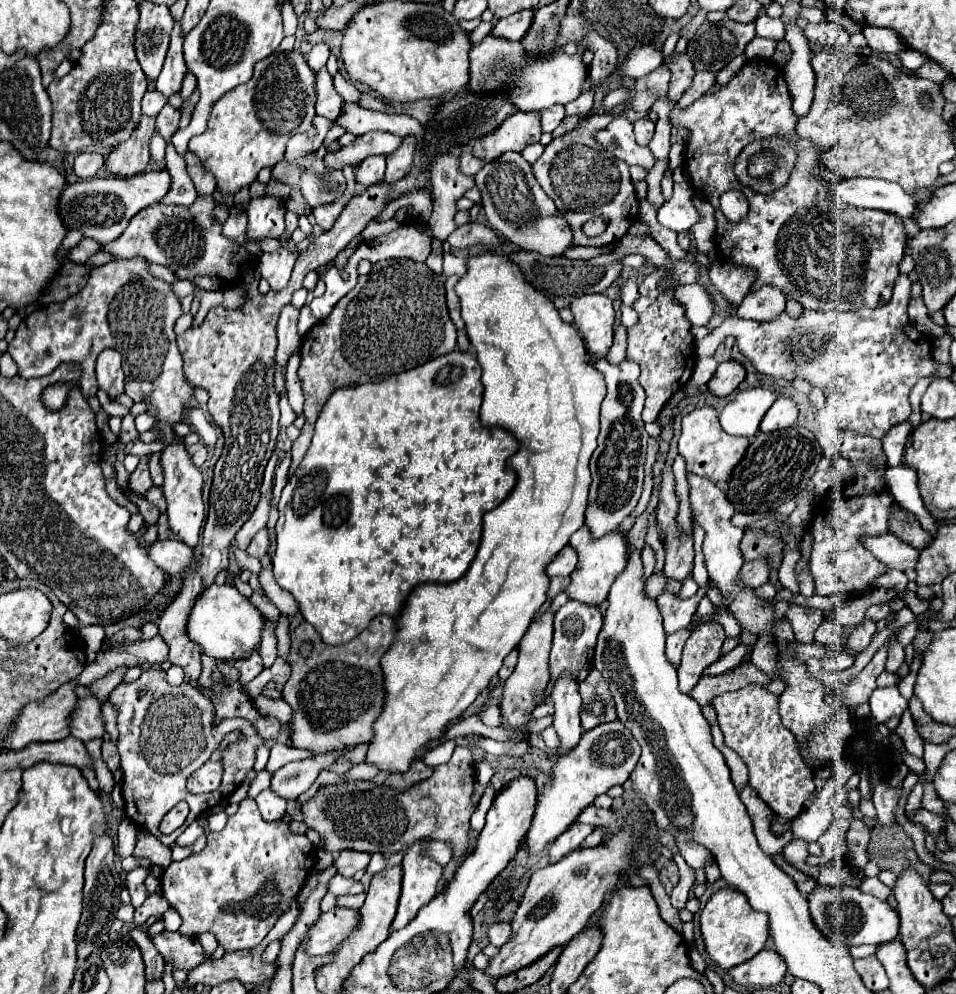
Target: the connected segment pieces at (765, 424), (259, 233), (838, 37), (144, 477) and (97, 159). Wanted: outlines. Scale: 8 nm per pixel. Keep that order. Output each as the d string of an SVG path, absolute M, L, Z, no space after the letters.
M780 396L770 410L764 414L762 422L760 422L760 430L762 432L774 432L774 430L782 430L788 428L796 422L798 418L798 408L794 404L794 400Z
M272 196L252 198L246 210L248 236L256 242L260 238L280 238L284 234L286 206L282 200Z
M834 22L808 24L806 30L804 30L804 36L808 38L810 44L816 44L816 46L822 46L822 48L828 48L828 50L842 48L850 40L850 34Z
M150 455L140 458L138 468L130 474L130 488L138 494L138 496L146 496L146 492L152 488L152 478L148 470L148 461Z
M84 152L84 154L78 154L76 160L74 160L74 172L80 176L80 178L94 178L96 172L102 168L104 164L104 156L102 154L96 154L96 152Z

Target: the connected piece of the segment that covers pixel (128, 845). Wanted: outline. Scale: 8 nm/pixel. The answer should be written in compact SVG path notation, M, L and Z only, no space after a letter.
M124 818L122 824L118 826L118 846L116 846L116 852L118 852L120 858L126 858L126 856L132 856L134 846L136 846L136 824L128 822Z

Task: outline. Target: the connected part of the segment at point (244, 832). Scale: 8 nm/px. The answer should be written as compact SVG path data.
M246 798L242 800L240 810L232 818L228 818L228 824L220 832L208 834L208 842L200 854L192 854L186 860L172 862L164 870L160 882L162 894L168 900L170 908L174 908L182 918L180 934L198 936L202 932L212 932L216 934L220 946L236 952L236 950L250 950L264 940L274 922L282 916L282 912L290 908L310 868L312 868L312 844L308 844L308 838L304 834L292 834L288 824L280 820L276 822L264 820L260 816L256 802Z

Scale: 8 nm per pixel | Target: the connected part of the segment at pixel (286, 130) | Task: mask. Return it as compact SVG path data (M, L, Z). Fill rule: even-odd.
M276 52L254 66L254 76L244 86L230 90L220 98L220 102L216 102L216 106L212 106L208 128L202 134L190 138L188 150L196 154L204 164L204 168L216 178L216 190L234 196L240 188L250 186L256 180L258 170L266 166L272 168L276 162L284 158L286 142L294 134L308 132L310 136L314 136L312 128L314 104L316 104L314 86L316 86L316 74L310 70L306 58L300 52Z

